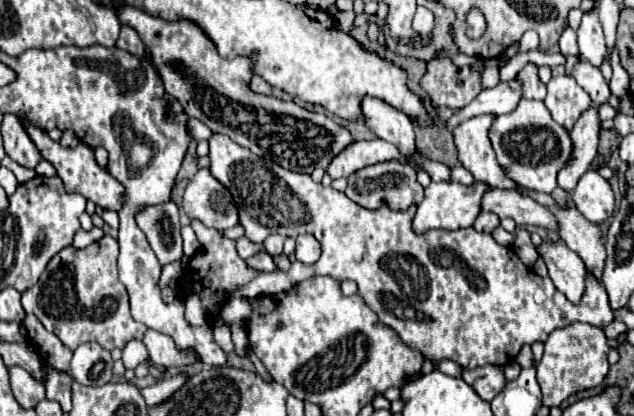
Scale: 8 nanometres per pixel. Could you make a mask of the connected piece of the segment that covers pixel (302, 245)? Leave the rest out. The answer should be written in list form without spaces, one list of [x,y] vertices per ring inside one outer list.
[[[299,235],[297,237],[297,261],[301,263],[315,263],[321,257],[321,245],[313,235]]]

